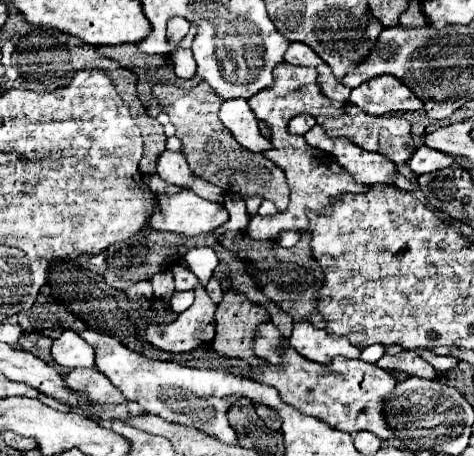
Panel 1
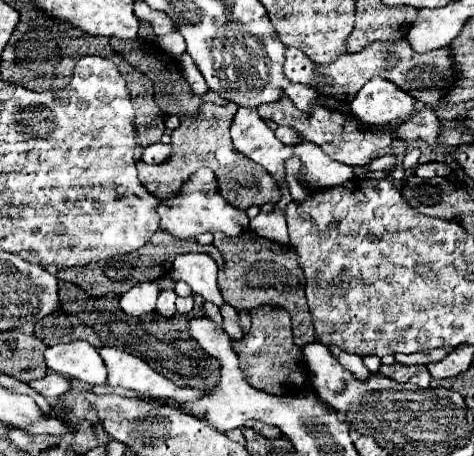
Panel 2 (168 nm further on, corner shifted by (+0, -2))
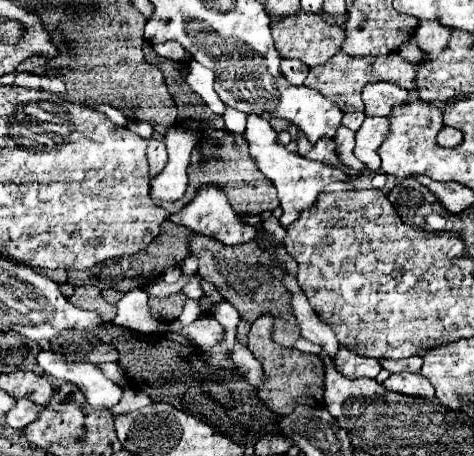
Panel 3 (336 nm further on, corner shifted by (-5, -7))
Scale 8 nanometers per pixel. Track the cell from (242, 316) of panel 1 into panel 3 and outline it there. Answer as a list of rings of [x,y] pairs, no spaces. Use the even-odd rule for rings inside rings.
[[[261,316],[251,326],[247,346],[253,356],[261,362],[265,370],[265,388],[257,392],[257,396],[277,414],[291,414],[297,406],[323,406],[323,390],[325,390],[325,368],[319,356],[303,354],[299,350],[289,350],[273,342],[273,317]]]

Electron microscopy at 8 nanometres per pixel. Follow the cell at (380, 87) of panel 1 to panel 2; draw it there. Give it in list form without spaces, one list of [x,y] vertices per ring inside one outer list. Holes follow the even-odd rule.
[[[372,77],[352,99],[350,111],[366,123],[404,121],[414,113],[416,99],[392,81]]]

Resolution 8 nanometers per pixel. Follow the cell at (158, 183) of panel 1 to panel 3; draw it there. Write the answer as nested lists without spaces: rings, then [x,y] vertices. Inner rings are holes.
[[[237,134],[225,136],[221,148],[213,148],[205,140],[201,140],[197,144],[197,148],[193,148],[193,156],[191,156],[191,164],[189,164],[189,188],[187,188],[185,196],[181,200],[177,200],[177,204],[165,204],[165,210],[169,214],[175,214],[175,210],[185,208],[185,204],[189,204],[193,200],[193,196],[199,188],[211,186],[211,184],[225,190],[229,204],[235,212],[257,212],[257,214],[261,214],[265,210],[275,210],[279,206],[277,190],[275,190],[273,182],[269,178],[261,176],[261,170],[257,168],[255,160],[249,156],[249,150],[247,150],[243,136],[237,136]]]

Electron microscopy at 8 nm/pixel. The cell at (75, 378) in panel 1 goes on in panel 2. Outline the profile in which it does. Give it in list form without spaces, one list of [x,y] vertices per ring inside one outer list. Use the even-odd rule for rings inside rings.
[[[50,373],[42,379],[36,379],[36,381],[30,381],[28,383],[32,389],[36,389],[40,395],[44,395],[50,403],[54,403],[62,393],[70,391],[72,389],[72,381],[58,375],[58,373]]]

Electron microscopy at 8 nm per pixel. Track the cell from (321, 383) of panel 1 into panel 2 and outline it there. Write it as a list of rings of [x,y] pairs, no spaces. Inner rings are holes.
[[[330,347],[332,349],[332,353],[338,359],[340,365],[344,365],[356,379],[360,379],[360,381],[364,381],[364,379],[368,379],[368,377],[372,377],[374,373],[370,373],[366,367],[364,367],[364,363],[362,363],[362,357],[356,354],[350,354],[346,351],[338,349],[338,347]]]

